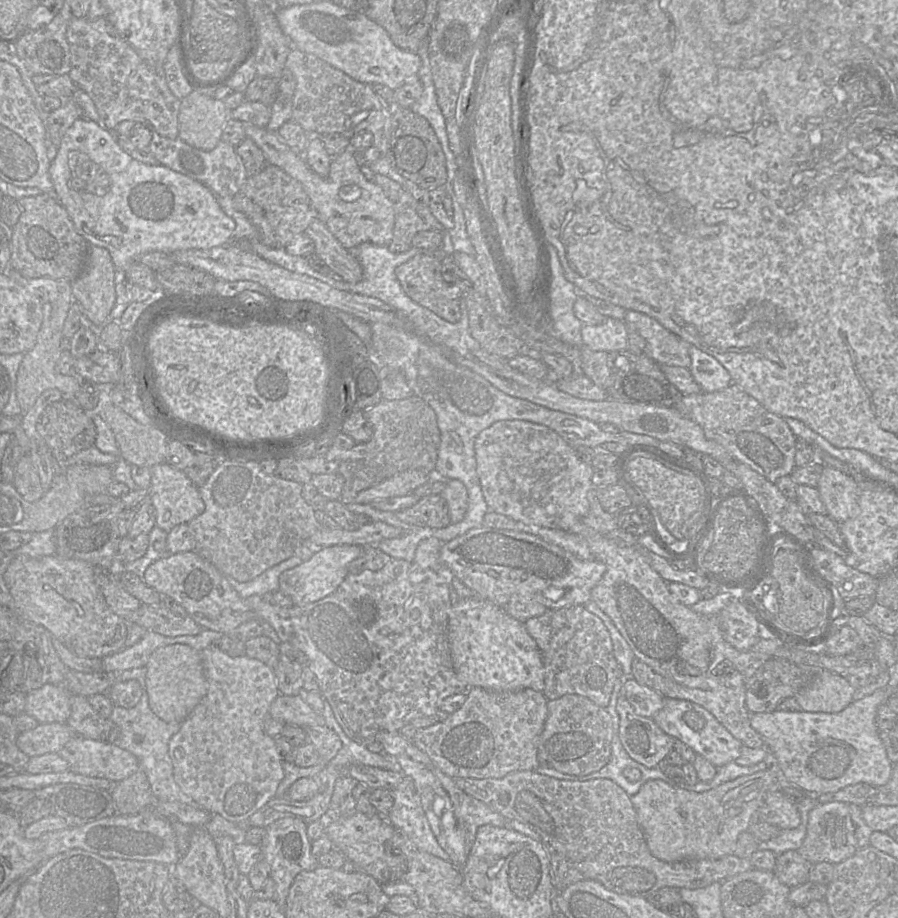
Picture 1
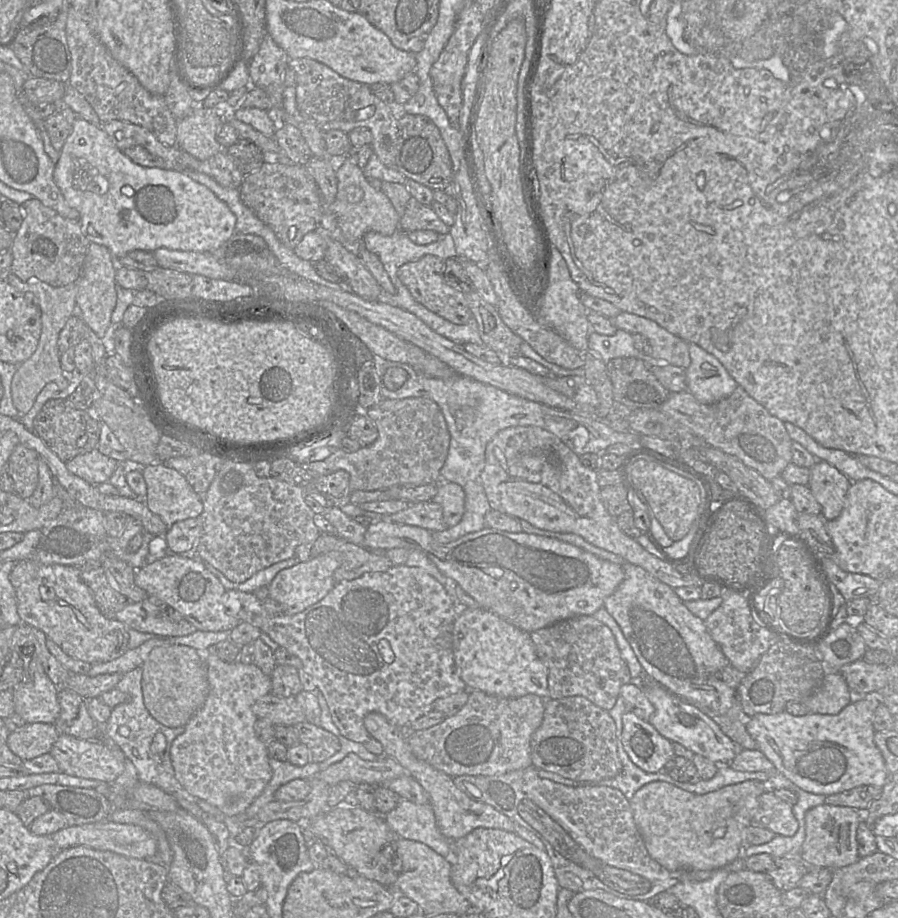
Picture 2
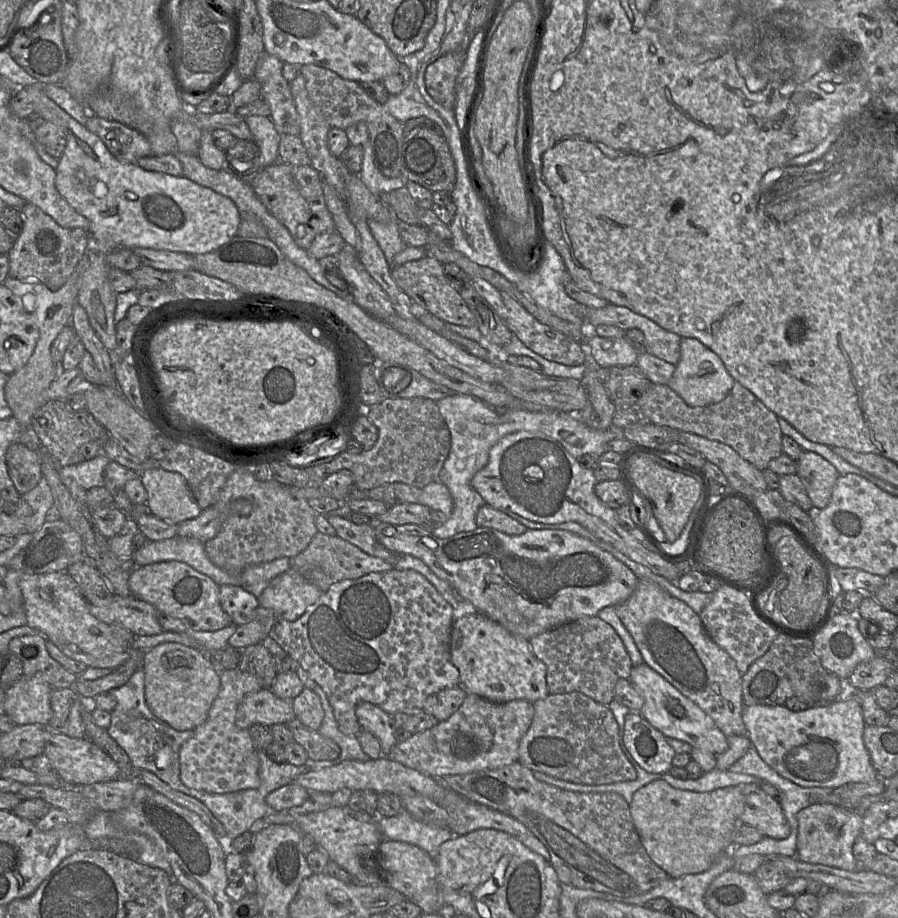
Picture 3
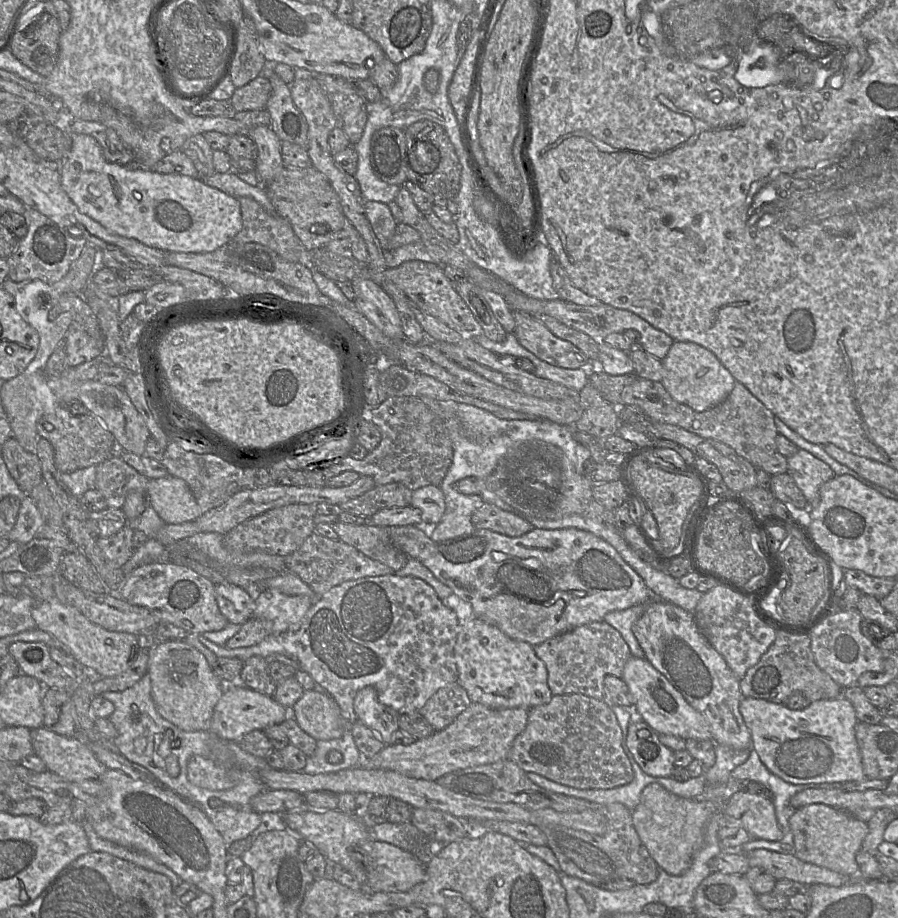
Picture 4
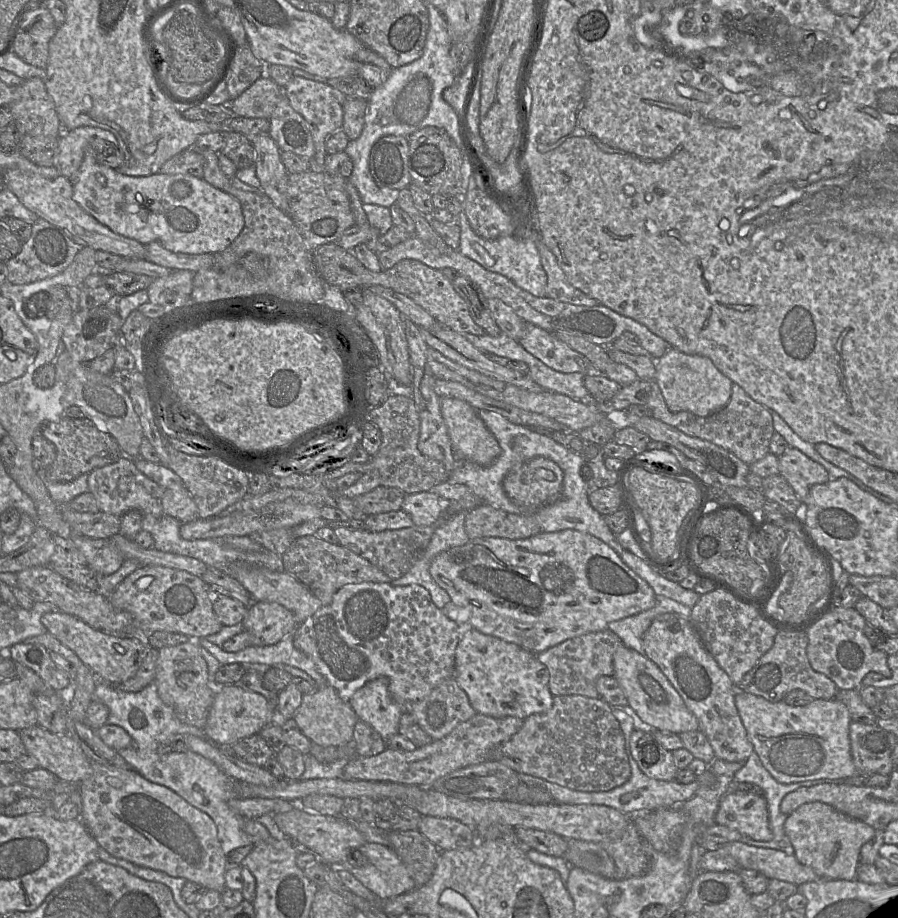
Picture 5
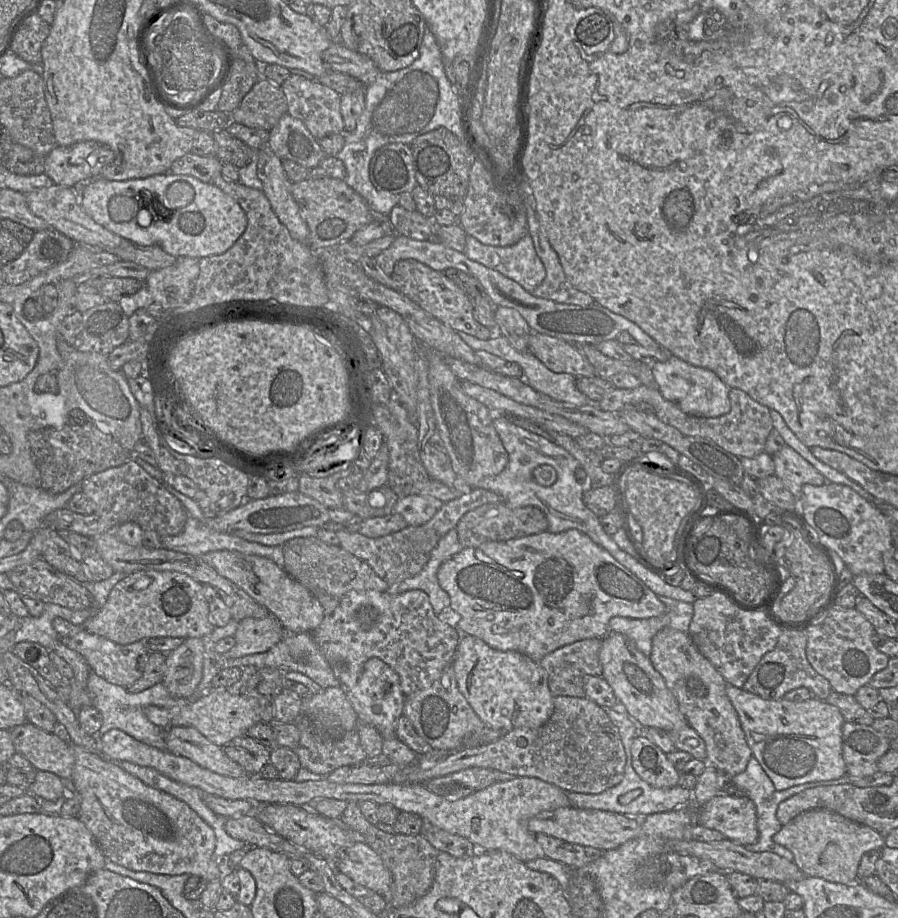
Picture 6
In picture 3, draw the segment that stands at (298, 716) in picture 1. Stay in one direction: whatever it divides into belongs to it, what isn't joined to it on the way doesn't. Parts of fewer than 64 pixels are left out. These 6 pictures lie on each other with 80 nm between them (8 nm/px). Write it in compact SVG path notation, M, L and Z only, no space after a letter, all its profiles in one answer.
M262 688L243 698L237 708L235 724L242 729L249 729L255 724L271 727L286 724L294 718L292 701L281 699L270 689Z

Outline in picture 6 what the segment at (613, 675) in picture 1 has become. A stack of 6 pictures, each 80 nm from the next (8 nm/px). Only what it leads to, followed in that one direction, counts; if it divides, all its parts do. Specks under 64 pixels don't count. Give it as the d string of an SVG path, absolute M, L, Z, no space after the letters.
M600 638L580 640L556 649L540 660L541 667L547 673L549 690L554 697L586 697L583 684L584 677L602 676L602 666L599 660L601 644L602 639Z

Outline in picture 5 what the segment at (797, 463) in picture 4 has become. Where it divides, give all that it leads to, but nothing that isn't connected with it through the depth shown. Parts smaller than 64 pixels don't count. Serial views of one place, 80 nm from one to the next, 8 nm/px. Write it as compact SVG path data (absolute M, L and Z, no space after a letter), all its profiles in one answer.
M790 446L779 456L779 474L791 485L802 503L806 503L813 485L824 484L830 480L828 472L821 464Z

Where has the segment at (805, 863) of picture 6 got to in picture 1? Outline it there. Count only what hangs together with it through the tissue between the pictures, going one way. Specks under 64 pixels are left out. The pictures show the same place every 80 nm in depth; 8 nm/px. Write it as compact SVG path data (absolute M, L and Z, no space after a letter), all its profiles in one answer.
M824 803L810 811L808 815L807 834L802 846L798 850L804 859L812 864L827 862L836 865L851 858L857 850L858 843L848 803Z

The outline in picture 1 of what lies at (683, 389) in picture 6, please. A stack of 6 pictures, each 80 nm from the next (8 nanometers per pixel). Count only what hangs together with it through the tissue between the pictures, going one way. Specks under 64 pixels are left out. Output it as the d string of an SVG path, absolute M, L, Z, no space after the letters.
M693 345L689 348L689 354L691 357L689 370L702 392L711 393L734 384L730 373L715 357Z

